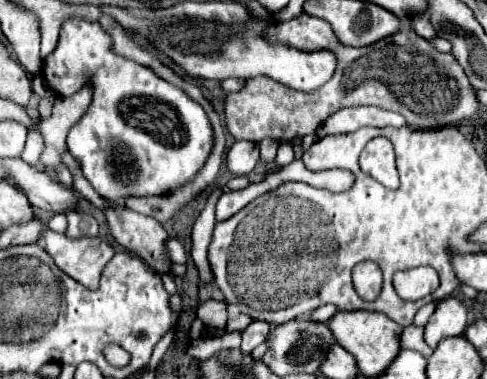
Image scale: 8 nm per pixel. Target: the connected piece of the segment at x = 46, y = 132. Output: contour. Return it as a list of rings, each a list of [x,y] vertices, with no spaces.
[[[86,88],[76,92],[74,96],[56,100],[52,116],[44,122],[38,124],[38,132],[42,132],[44,138],[44,150],[42,150],[42,160],[52,160],[50,164],[58,170],[58,182],[64,186],[72,186],[74,178],[68,172],[68,168],[64,168],[58,160],[60,154],[66,150],[66,134],[70,130],[72,124],[76,124],[78,116],[82,116],[90,104],[92,90],[88,92]]]

